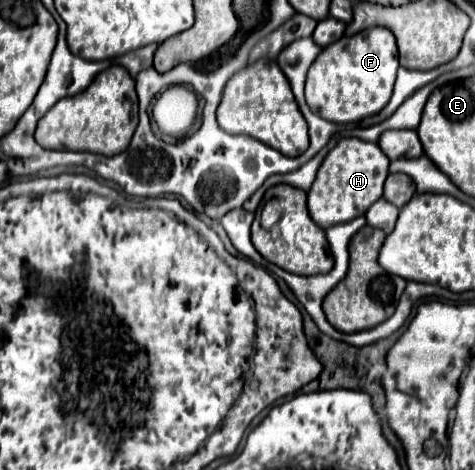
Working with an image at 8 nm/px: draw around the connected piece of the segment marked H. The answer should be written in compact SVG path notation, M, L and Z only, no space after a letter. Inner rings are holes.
M343 138L323 160L317 178L309 190L307 206L309 214L327 230L335 224L349 222L357 216L363 216L373 202L383 196L383 182L389 174L389 158L381 152L375 142L363 142L359 138Z

